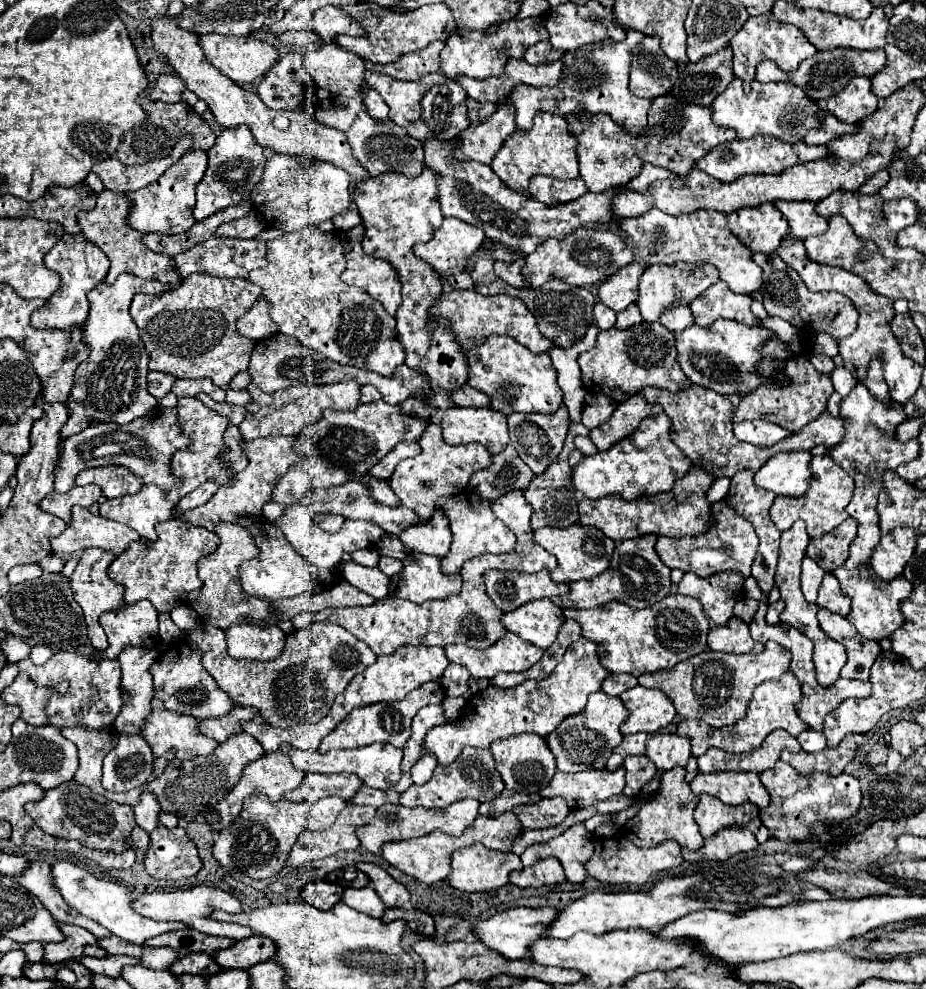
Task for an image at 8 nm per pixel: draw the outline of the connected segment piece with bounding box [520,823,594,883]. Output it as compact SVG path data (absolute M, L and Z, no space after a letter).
M574 823L558 837L546 843L534 843L526 847L520 859L524 867L532 867L540 859L556 857L566 871L566 879L570 883L582 883L588 877L586 863L592 857L592 853L594 853L592 833L586 831L582 823Z

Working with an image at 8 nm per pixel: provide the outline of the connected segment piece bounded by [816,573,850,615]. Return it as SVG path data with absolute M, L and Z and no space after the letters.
M826 573L824 575L824 581L820 585L818 601L816 603L820 607L824 607L828 611L834 611L834 613L840 613L840 615L846 615L848 609L850 609L850 601L840 593L838 579L832 573Z

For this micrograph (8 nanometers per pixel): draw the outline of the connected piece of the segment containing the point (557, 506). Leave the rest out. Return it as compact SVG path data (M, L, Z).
M570 423L570 431L568 431L568 437L566 437L566 443L564 443L564 449L560 453L560 457L556 457L556 461L552 461L552 465L548 465L548 469L534 477L528 485L528 489L524 491L526 499L530 501L534 513L532 513L532 529L540 529L540 527L570 527L578 521L578 499L576 499L576 489L572 485L572 471L570 471L570 465L568 465L568 457L570 453L576 449L574 447L574 437L578 435L586 435L590 429L586 429L582 423Z

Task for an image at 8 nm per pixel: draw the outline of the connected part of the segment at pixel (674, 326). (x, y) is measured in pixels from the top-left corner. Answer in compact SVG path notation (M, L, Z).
M680 303L672 311L664 311L660 315L660 323L666 329L670 329L672 333L678 333L678 331L684 331L686 327L690 327L694 323L694 317L688 309L688 303Z

